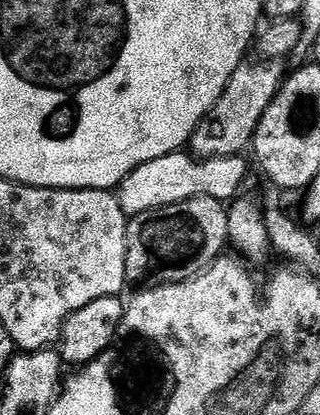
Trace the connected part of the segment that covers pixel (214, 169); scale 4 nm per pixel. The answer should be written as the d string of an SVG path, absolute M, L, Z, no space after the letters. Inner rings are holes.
M190 153L156 157L156 161L148 161L148 165L140 165L140 169L132 169L132 173L128 173L128 177L124 177L122 184L116 188L116 194L128 217L155 211L168 205L176 205L180 201L188 201L196 197L230 201L241 192L238 190L246 183L244 160L242 155L200 159Z

